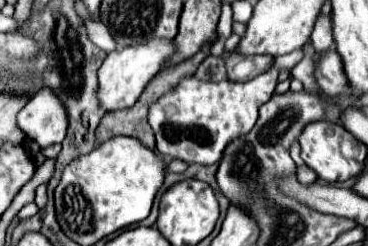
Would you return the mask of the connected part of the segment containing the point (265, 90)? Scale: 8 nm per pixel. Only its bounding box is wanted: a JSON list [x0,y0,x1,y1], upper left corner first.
[149,49,303,165]

